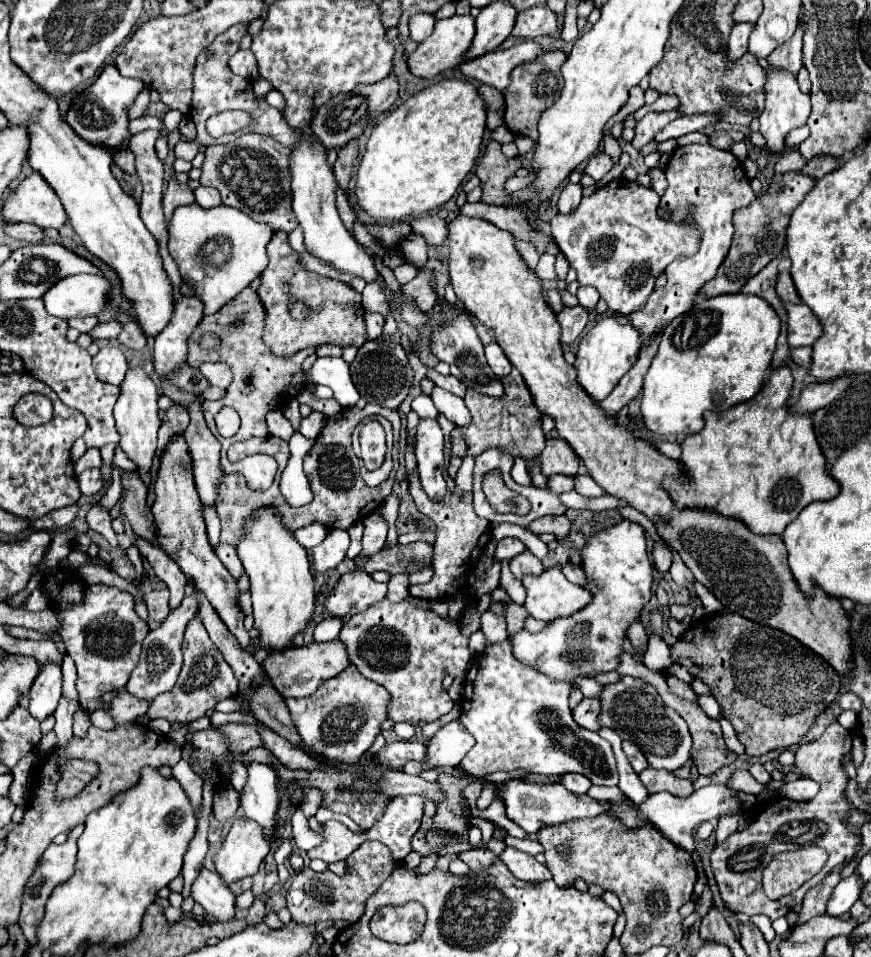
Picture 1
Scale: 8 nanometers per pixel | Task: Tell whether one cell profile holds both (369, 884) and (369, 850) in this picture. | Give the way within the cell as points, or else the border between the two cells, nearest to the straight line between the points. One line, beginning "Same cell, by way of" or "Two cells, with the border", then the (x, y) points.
Same cell, by way of (360, 866)

